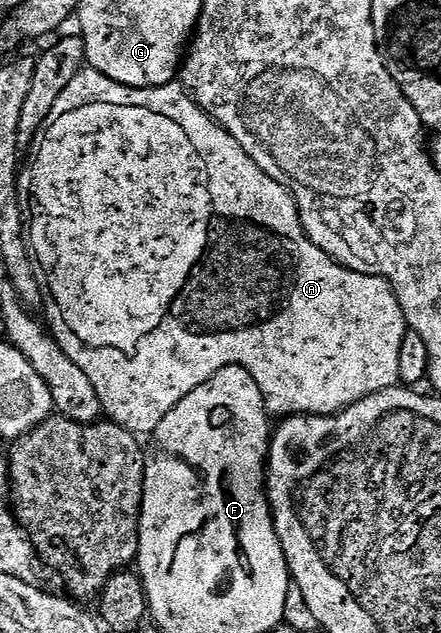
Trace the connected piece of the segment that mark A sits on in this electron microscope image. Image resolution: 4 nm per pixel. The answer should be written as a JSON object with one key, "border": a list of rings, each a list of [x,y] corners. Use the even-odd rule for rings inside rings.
{"border":[[[84,68],[76,80],[72,80],[72,84],[60,92],[60,100],[56,100],[53,118],[45,134],[42,143],[41,140],[37,143],[38,155],[30,170],[30,198],[34,203],[28,206],[28,241],[49,294],[44,302],[44,314],[50,317],[49,329],[68,360],[72,360],[76,368],[84,368],[84,374],[92,380],[109,421],[139,436],[153,435],[160,420],[164,420],[164,416],[168,416],[168,412],[172,412],[172,408],[176,408],[176,404],[180,404],[188,392],[196,392],[204,380],[212,380],[212,376],[216,376],[216,372],[225,366],[243,366],[254,377],[256,384],[260,384],[267,411],[274,416],[337,414],[362,398],[399,385],[400,346],[404,344],[408,327],[402,305],[390,283],[374,274],[361,274],[340,265],[328,252],[314,244],[302,227],[293,193],[283,183],[263,172],[233,136],[215,118],[199,108],[181,81],[175,80],[154,90],[132,88],[96,69]],[[102,270],[106,282],[100,282],[100,288],[130,290],[130,296],[134,296],[134,306],[130,300],[130,308],[126,308],[124,314],[114,314],[112,308],[110,312],[102,314],[102,292],[98,292],[100,298],[96,316],[94,272]]]}

